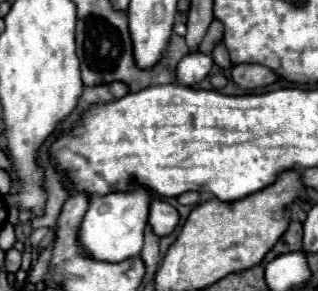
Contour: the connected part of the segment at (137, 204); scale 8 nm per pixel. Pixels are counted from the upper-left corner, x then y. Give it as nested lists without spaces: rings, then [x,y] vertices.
[[[136,184],[136,188],[128,192],[110,192],[104,196],[92,194],[90,208],[78,232],[80,246],[84,246],[84,250],[90,252],[92,258],[104,260],[104,262],[122,262],[126,258],[140,256],[140,250],[144,244],[142,234],[148,224],[150,200],[152,200],[150,190],[140,184]]]

